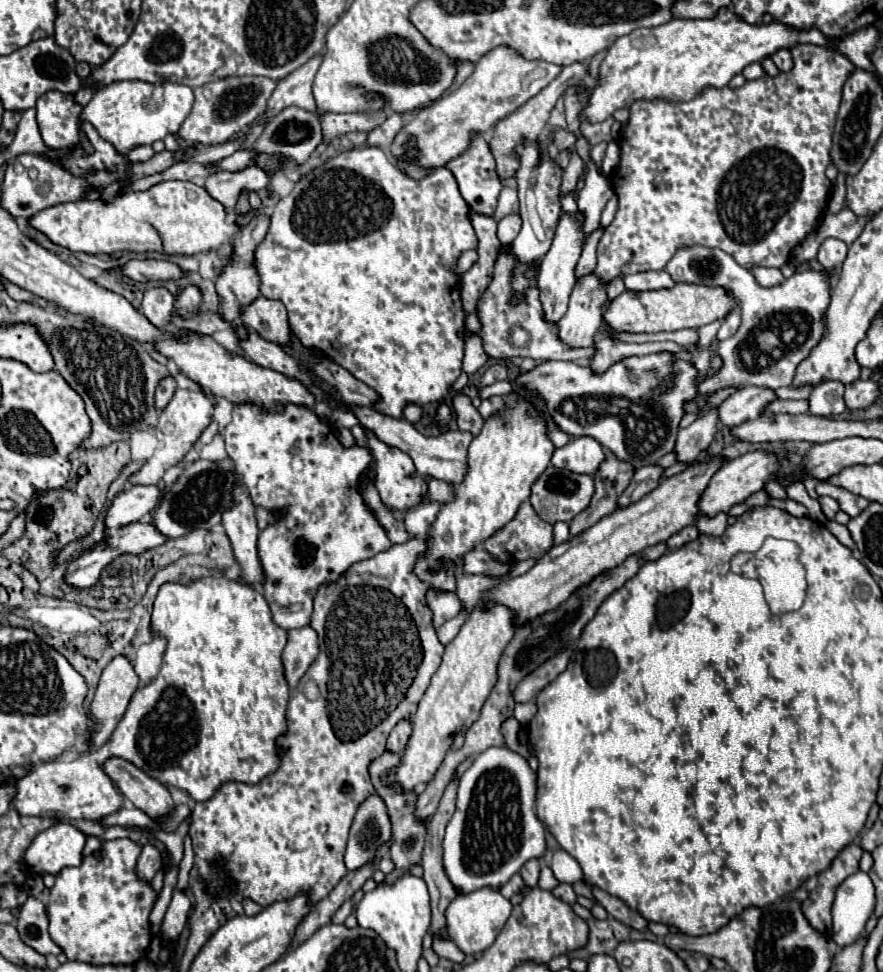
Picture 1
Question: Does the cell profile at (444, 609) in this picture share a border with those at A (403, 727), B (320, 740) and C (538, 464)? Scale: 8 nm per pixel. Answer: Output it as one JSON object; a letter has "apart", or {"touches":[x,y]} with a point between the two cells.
{"A":"apart","B":{"touches":[430,609]},"C":{"touches":[441,591]}}

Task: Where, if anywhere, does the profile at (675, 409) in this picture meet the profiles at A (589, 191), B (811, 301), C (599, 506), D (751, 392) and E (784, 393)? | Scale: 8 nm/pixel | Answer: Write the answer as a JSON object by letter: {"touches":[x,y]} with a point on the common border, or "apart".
{"A":"apart","B":{"touches":[691,399]},"C":{"touches":[620,459]},"D":"apart","E":"apart"}

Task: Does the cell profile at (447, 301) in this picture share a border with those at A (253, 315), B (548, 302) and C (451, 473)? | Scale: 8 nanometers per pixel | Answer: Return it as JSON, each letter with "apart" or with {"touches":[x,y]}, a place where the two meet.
{"A":{"touches":[284,307]},"B":"apart","C":{"touches":[385,414]}}

